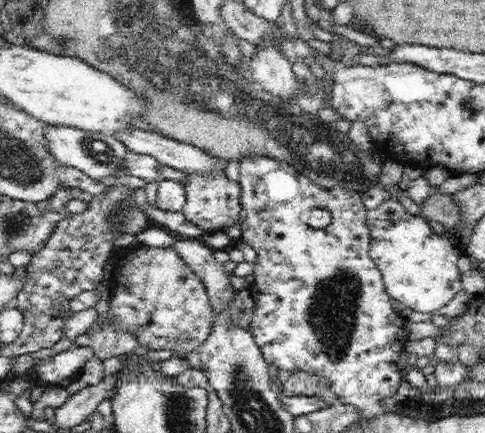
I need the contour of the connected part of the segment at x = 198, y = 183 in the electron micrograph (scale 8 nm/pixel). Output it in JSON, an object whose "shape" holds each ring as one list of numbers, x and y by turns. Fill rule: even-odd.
{"shape":[[214,165,207,171,183,170,184,180,180,184,185,192,183,214,186,222,194,224,204,233,226,232,228,228,240,223,243,210,242,186,239,181,226,177,224,166]]}

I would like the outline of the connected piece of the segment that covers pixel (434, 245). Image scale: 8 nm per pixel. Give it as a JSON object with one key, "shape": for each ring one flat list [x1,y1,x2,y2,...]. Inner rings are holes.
{"shape":[[388,199,378,208,368,211,367,227,372,235,371,257,378,265,386,290,392,299,406,304,412,310,437,313,463,288,463,273,458,269,458,259,463,251,459,246,450,243,448,238,437,235,421,214,410,214,402,203]]}

